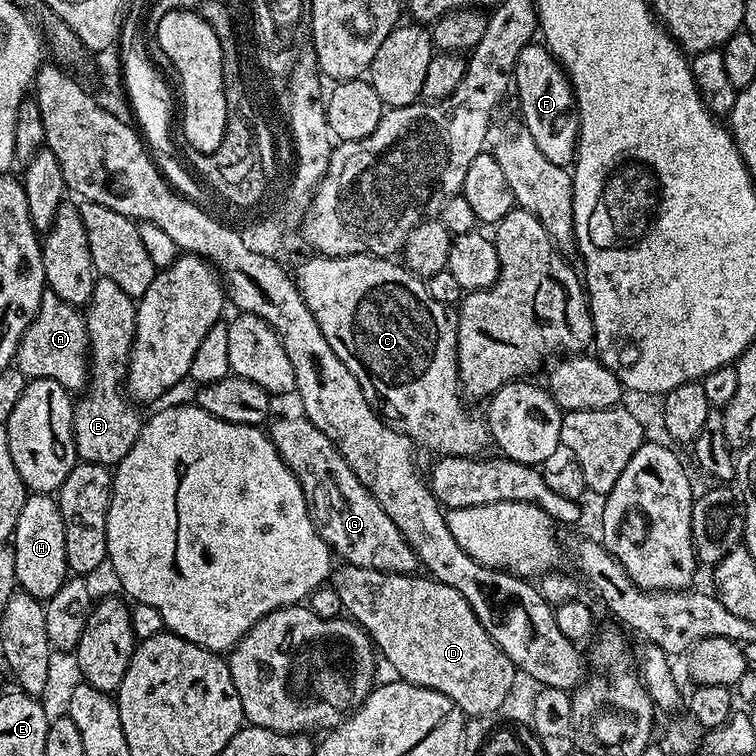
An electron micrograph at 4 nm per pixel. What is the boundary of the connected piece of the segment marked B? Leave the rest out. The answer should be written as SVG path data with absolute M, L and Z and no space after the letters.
M100 276L96 281L92 297L83 309L84 325L88 331L88 354L90 357L90 375L82 395L75 401L72 409L72 429L77 457L86 464L106 464L115 466L130 454L130 446L140 433L142 416L136 413L137 405L130 402L126 395L125 380L128 374L128 358L132 354L132 339L136 333L137 301L126 290L120 289L110 278Z

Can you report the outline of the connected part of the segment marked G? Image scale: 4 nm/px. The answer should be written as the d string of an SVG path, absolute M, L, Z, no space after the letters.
M303 415L280 416L274 420L267 425L268 436L294 478L298 478L312 524L333 553L343 563L354 566L379 572L415 573L418 561L414 550L404 541L398 526L390 522L390 514L386 514L370 490L358 482L354 470L350 470L334 442Z

